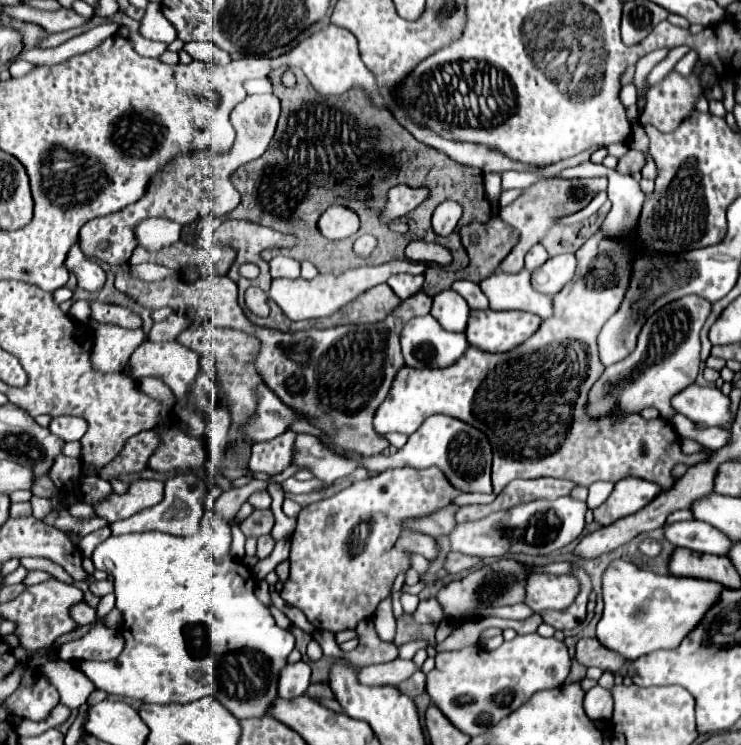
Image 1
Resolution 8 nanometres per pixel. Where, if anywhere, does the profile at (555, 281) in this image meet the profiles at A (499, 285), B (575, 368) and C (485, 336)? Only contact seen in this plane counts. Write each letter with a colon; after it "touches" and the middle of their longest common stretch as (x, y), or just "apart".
A: touches (534, 287)
B: touches (566, 283)
C: apart

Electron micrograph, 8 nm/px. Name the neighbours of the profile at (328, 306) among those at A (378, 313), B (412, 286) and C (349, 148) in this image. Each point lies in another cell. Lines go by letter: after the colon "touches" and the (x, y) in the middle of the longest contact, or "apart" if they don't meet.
A: touches (354, 298)
B: touches (405, 273)
C: touches (361, 265)

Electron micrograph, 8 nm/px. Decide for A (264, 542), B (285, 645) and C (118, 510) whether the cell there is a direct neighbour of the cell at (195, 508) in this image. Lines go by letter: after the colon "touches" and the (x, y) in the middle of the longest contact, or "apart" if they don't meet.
A: apart
B: touches (156, 530)
C: touches (143, 508)

